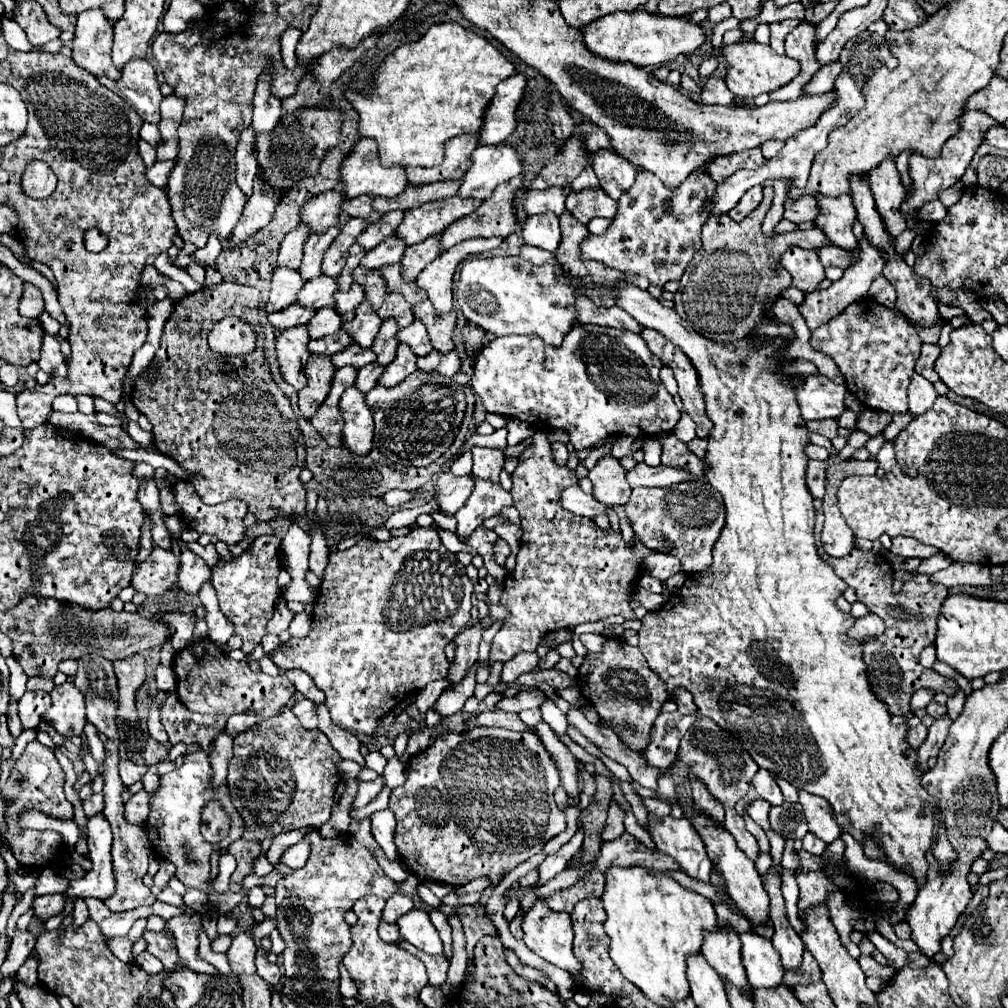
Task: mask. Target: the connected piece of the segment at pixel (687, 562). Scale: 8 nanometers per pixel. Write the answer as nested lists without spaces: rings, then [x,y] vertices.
[[[686,481],[672,487],[634,489],[624,513],[644,547],[656,553],[670,553],[680,559],[684,573],[698,573],[710,567],[712,547],[724,527],[724,513],[720,513],[722,497],[704,481]]]

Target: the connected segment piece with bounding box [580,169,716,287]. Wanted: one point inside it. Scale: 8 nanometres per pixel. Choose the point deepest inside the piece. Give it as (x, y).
(665, 225)

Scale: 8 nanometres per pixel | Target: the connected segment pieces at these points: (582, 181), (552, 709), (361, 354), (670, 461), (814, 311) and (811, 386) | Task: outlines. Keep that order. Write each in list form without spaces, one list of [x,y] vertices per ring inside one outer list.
[[[586,167],[586,169],[580,173],[580,177],[574,179],[572,189],[574,189],[574,191],[582,191],[582,189],[588,189],[588,187],[598,187],[598,185],[600,185],[600,183],[598,183],[598,179],[594,177],[594,171]]]
[[[548,699],[540,707],[542,718],[547,722],[558,735],[568,735],[568,724],[565,714],[554,704],[553,701]]]
[[[350,343],[348,349],[332,355],[332,363],[334,367],[346,367],[346,365],[352,365],[356,369],[368,365],[368,363],[374,363],[376,361],[376,353],[372,349],[364,349],[360,347],[358,343]]]
[[[674,433],[660,435],[660,443],[662,443],[662,463],[672,467],[680,465],[698,479],[704,479],[704,461],[698,459],[692,451],[688,451],[686,443],[682,443]]]
[[[864,239],[860,243],[860,257],[858,257],[858,261],[850,269],[844,271],[844,277],[840,281],[832,283],[832,287],[828,287],[828,289],[820,289],[816,293],[806,295],[806,301],[798,307],[800,313],[804,315],[810,331],[818,329],[820,325],[828,323],[832,317],[840,315],[848,305],[864,299],[866,293],[868,293],[868,289],[870,289],[870,285],[872,285],[872,281],[876,279],[876,275],[882,273],[884,263],[886,263],[886,255],[878,247],[872,247],[872,243],[868,243],[868,239]]]
[[[808,375],[796,383],[798,405],[806,421],[838,419],[846,409],[844,393],[844,385],[836,385],[824,375]]]

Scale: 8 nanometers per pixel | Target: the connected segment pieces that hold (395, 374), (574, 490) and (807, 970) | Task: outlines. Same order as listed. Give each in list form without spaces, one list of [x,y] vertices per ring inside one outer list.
[[[400,343],[396,359],[384,369],[378,385],[384,387],[396,387],[404,377],[408,377],[410,373],[414,373],[416,367],[416,355],[412,353],[412,349],[406,343]]]
[[[572,485],[572,487],[564,489],[560,501],[562,501],[562,507],[566,507],[568,511],[572,511],[576,515],[590,517],[590,519],[594,519],[600,513],[606,513],[606,507],[600,501],[596,501],[594,497],[586,495],[580,489],[580,485]]]
[[[804,951],[804,959],[800,963],[800,967],[796,971],[788,971],[784,969],[784,979],[782,983],[788,985],[788,987],[796,987],[796,985],[808,985],[808,983],[816,983],[822,979],[822,971],[818,967],[818,963],[814,961],[814,957]]]

